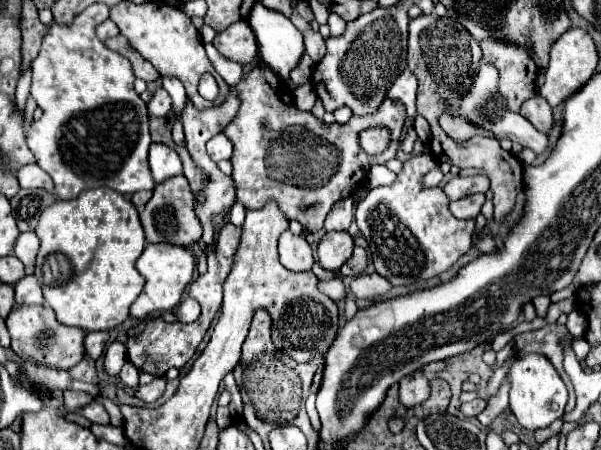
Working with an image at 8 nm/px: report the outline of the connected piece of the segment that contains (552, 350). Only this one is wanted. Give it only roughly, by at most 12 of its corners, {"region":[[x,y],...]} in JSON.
{"region":[[558,324],[524,332],[516,356],[542,354],[558,370],[568,388],[566,412],[576,406],[570,378],[558,352]]}

